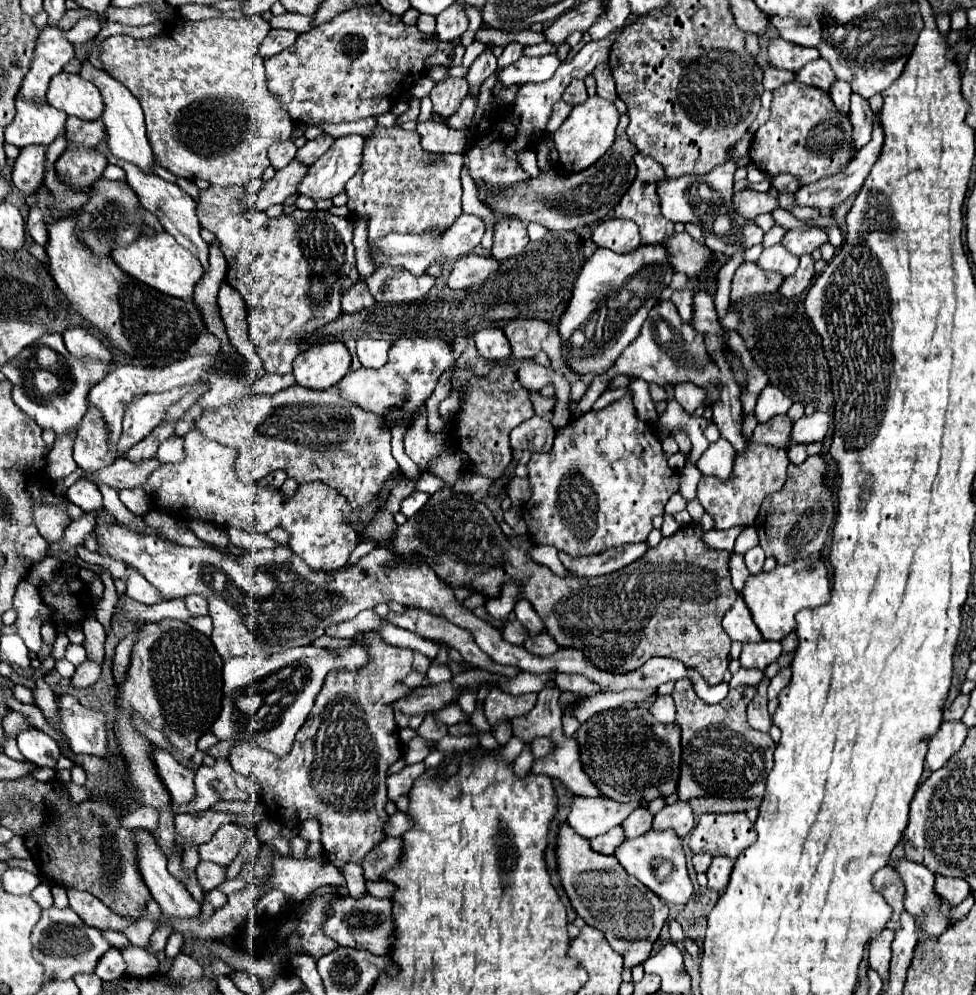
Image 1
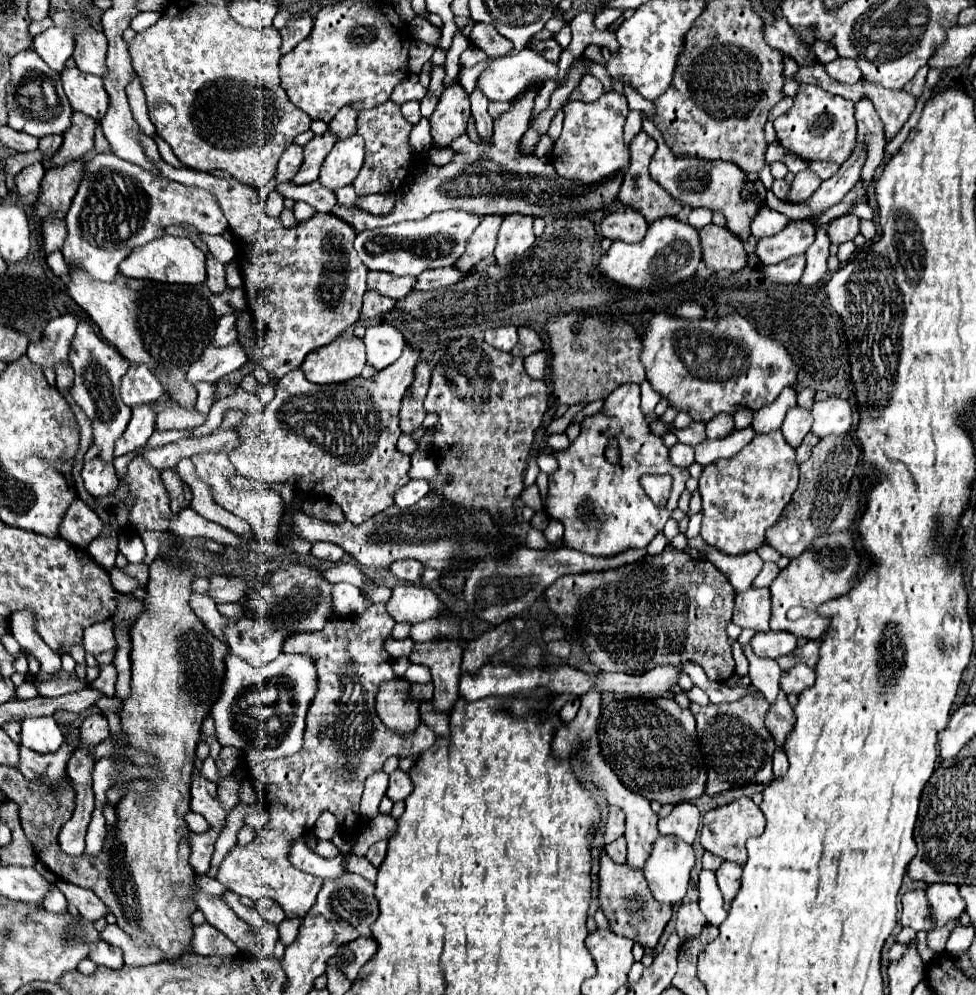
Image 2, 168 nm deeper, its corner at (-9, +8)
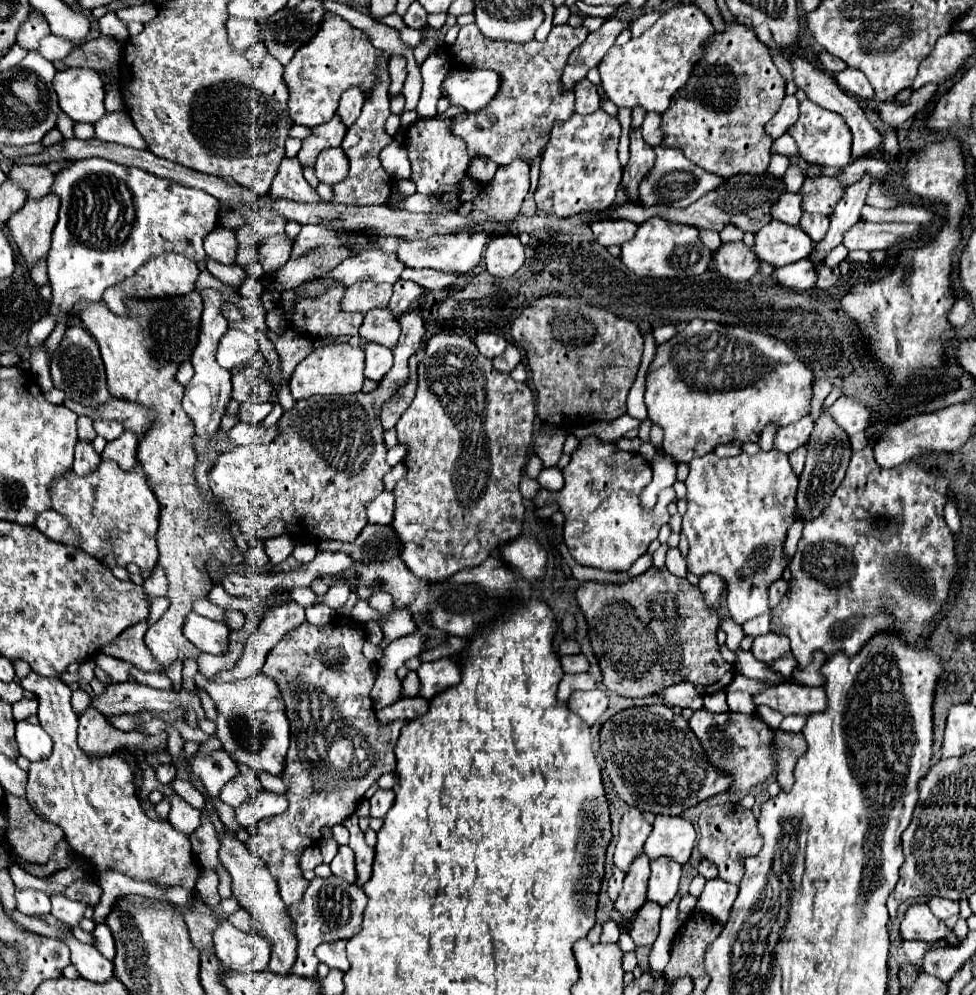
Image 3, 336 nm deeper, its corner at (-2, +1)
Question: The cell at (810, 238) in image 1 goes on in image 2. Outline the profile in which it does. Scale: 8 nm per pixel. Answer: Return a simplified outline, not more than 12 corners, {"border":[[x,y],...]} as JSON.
{"border":[[854,214],[832,220],[832,244],[854,240],[860,234],[860,218]]}

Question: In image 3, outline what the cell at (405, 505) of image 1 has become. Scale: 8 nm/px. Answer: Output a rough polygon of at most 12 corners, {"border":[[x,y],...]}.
{"border":[[383,491],[369,507],[369,523],[391,523],[395,495]]}

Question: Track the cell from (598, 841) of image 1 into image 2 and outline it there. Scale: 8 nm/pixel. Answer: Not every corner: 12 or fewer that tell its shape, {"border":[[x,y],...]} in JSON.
{"border":[[618,838],[606,846],[616,864],[626,862],[626,840]]}

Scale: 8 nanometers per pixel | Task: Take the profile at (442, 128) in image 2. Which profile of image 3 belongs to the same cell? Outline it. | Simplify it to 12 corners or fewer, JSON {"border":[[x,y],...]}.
{"border":[[419,119],[405,133],[417,193],[407,211],[429,197],[457,201],[467,145],[451,119]]}

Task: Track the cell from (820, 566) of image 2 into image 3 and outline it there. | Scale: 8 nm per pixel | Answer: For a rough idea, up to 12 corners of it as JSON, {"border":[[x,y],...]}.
{"border":[[853,453],[771,631],[797,667],[907,641],[957,573],[947,497]]}

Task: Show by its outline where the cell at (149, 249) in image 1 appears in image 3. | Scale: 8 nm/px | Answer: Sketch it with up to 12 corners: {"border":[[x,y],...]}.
{"border":[[161,253],[103,293],[125,315],[127,297],[193,291],[199,269],[181,253]]}

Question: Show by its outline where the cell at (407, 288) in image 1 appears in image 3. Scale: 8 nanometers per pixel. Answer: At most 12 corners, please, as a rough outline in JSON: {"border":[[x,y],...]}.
{"border":[[359,281],[341,301],[343,311],[367,313],[387,307],[389,283]]}

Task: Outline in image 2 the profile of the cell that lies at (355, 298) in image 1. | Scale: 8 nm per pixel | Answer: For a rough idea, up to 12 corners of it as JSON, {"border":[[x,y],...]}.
{"border":[[366,292],[362,314],[378,318],[396,308],[396,302]]}

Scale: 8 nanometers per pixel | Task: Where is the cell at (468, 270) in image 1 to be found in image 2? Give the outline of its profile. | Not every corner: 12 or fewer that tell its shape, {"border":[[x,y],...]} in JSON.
{"border":[[452,266],[426,270],[414,290],[448,288],[466,274]]}

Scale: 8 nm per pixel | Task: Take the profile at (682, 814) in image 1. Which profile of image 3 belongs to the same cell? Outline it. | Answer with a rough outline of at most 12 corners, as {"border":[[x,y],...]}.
{"border":[[657,815],[643,845],[649,859],[685,865],[695,843],[689,819]]}

